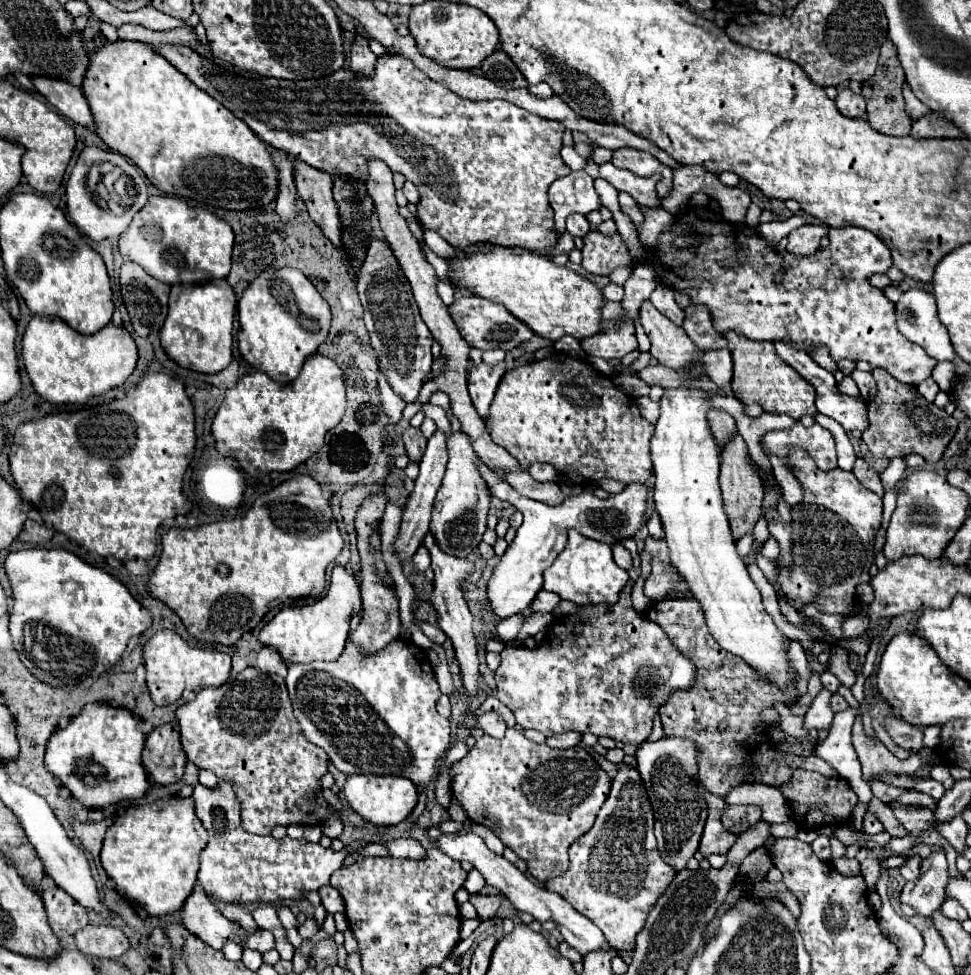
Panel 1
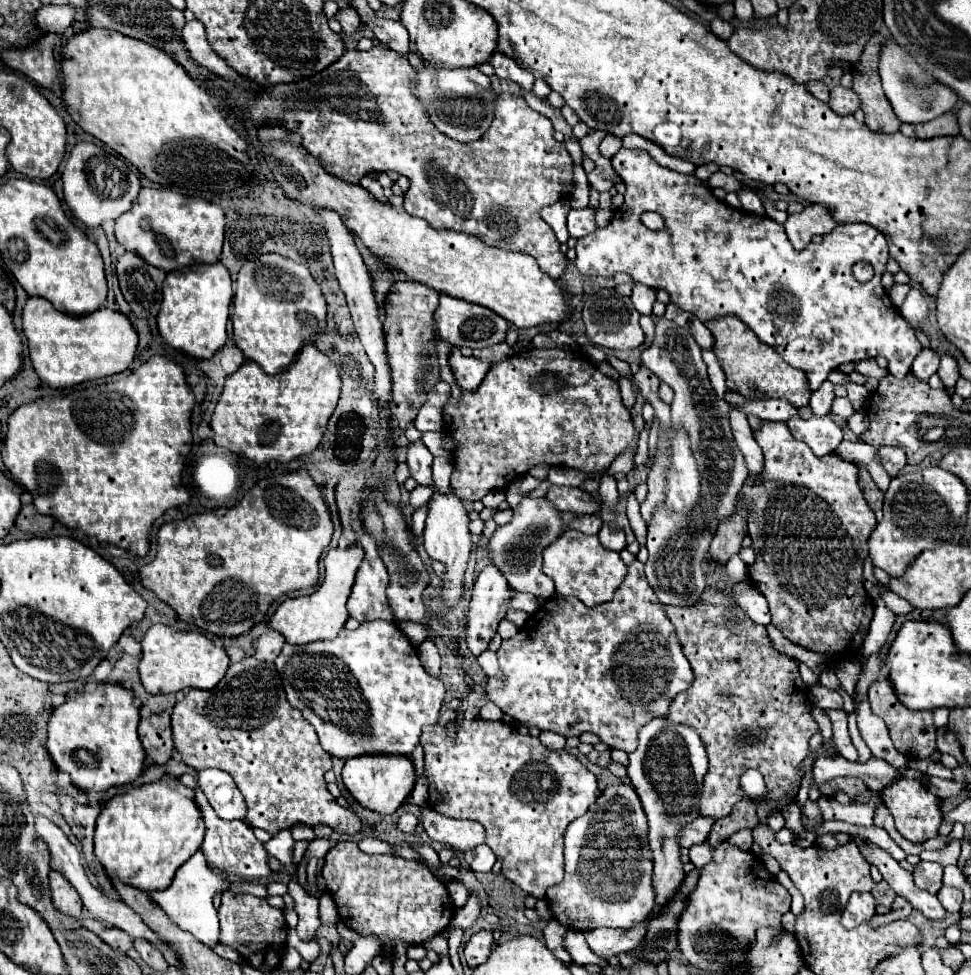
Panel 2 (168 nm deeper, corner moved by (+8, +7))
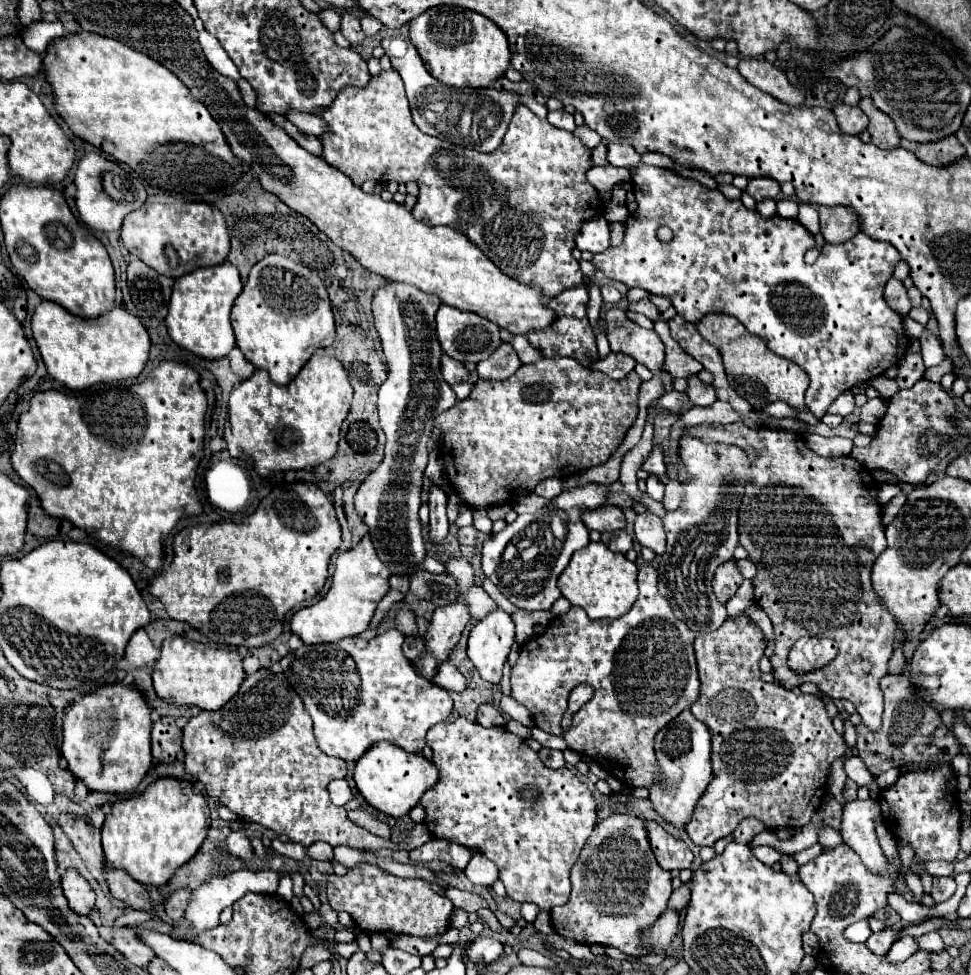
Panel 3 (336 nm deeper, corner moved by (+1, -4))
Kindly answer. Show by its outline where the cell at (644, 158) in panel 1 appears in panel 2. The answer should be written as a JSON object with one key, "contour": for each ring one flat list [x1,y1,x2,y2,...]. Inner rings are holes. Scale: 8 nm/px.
{"contour":[[621,148,611,158,611,166,627,186,625,202,613,212,613,218,605,228,595,228,595,232,577,240,575,266,581,274,613,276,615,272,627,272,633,276,633,280,645,286,667,290,673,304,693,312,701,322,737,316,755,332,761,342,775,348,785,362,803,370,811,390,817,390,821,382,827,380,827,374,843,362,857,362,863,358,885,356,889,362,887,370,893,376,905,378,909,374,911,364,923,346,915,332,905,326,895,304,881,286,881,274,885,272,889,254,887,240,877,228,869,224,839,224,833,232,823,236,821,244,809,244,797,252,791,246,783,226,767,216,745,214,745,210,729,208,711,194,705,182,697,180,695,176,685,176,673,170,669,172,645,150],[643,212,661,214,665,228,649,230,641,222],[859,260,869,262,875,268,873,280,855,280,851,268]]}

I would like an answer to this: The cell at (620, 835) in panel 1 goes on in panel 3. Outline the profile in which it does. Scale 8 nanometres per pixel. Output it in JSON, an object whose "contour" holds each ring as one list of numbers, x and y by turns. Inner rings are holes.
{"contour":[[614,813,606,817,602,823,598,823,588,837,576,865,572,867,572,895,570,901,562,907,556,907,550,911,552,927,558,935,572,939,576,943,584,945,604,945,604,947,616,947,626,955,642,957,646,955,644,943,640,943,642,933,650,929,656,919,664,913,668,899,672,893,672,875,656,865,656,859,652,857,652,849,648,845,644,821,632,813]]}

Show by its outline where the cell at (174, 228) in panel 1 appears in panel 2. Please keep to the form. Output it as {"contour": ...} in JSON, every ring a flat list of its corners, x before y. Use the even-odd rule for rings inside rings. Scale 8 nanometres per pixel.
{"contour":[[141,188,133,208,115,220,115,238,127,250,139,254,151,266,165,272,195,264,219,262,225,234,225,214,217,204,189,198,165,188]]}

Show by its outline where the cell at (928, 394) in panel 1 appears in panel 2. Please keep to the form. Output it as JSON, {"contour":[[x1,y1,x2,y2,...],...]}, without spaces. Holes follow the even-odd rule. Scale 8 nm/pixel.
{"contour":[[923,348,921,354,915,358,913,366,911,366,911,374,921,380,921,382,927,382,935,372,937,372,937,366,939,366,939,356,929,350,929,348]]}

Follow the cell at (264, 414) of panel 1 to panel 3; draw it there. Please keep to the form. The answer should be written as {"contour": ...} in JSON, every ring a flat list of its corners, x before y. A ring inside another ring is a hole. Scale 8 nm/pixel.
{"contour":[[314,353,302,367,302,371,288,385,276,385,270,381,266,371,256,369,250,379,240,381,230,393,228,422,232,437,230,441,226,441,228,451,232,457,238,457,238,449,248,453,254,461,256,473,262,477,268,477,274,471,288,471,288,469,296,471,316,467,336,455,340,441,340,427,350,411,350,401,352,401,352,385,348,381,346,369,332,355]]}

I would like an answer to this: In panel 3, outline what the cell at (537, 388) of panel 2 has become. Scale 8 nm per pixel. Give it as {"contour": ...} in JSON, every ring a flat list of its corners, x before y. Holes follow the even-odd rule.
{"contour":[[552,357,534,365,522,365,506,381,478,379,472,393,436,417,442,431,444,475,460,499,472,509,488,509,520,499,552,475,566,475,574,469,586,469,608,461,610,453,622,443,624,431,638,415,638,389,642,379,636,371,622,381,612,381,600,371,582,367,572,357]]}

